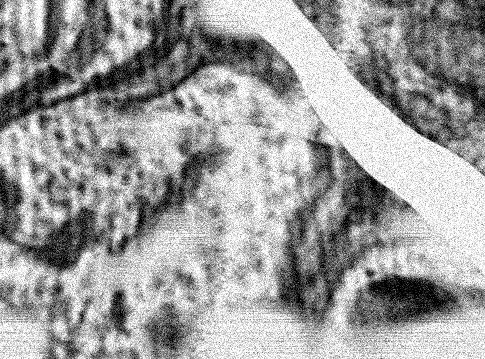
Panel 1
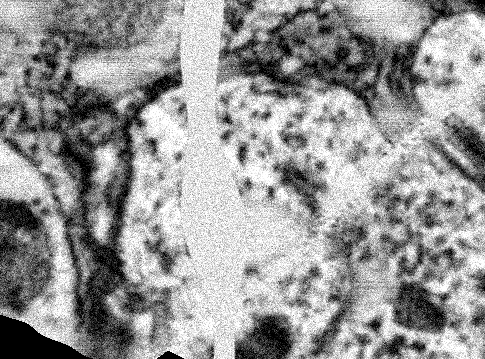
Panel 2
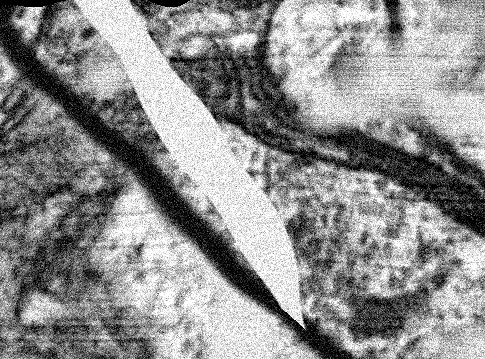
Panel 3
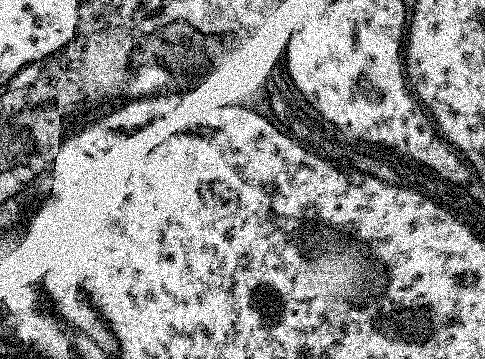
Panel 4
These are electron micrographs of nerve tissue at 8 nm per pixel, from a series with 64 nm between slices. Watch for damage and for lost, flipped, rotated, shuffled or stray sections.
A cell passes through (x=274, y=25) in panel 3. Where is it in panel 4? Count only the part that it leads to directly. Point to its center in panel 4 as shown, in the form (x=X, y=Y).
(x=347, y=30)

